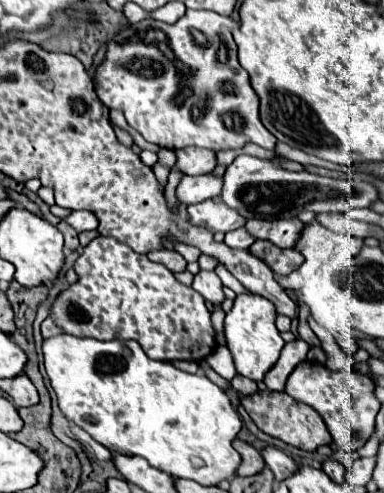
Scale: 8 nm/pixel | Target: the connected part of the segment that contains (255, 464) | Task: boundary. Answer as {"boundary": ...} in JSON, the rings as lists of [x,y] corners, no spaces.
{"boundary":[[[238,438],[232,442],[232,446],[242,456],[242,462],[240,462],[240,468],[236,470],[236,476],[252,476],[264,468],[264,460],[260,458],[260,452],[256,448],[252,448],[250,444],[246,444]]]}

